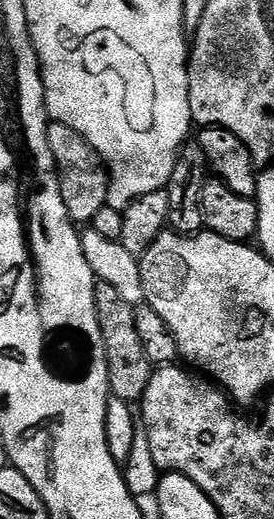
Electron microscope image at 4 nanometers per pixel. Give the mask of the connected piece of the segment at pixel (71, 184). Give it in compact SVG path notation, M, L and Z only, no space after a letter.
M52 122L49 125L48 147L50 152L54 152L56 171L60 173L60 191L62 200L66 204L66 212L72 217L73 222L90 224L102 207L108 205L108 170L104 166L104 161L100 159L100 153L81 134L74 132L74 128L66 128L66 124L61 122Z

